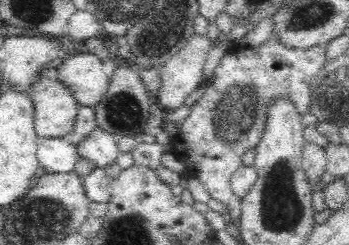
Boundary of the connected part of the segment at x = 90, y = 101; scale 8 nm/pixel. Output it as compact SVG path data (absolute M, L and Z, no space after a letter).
M74 52L57 72L80 106L97 107L109 88L110 77L99 57L88 52Z

